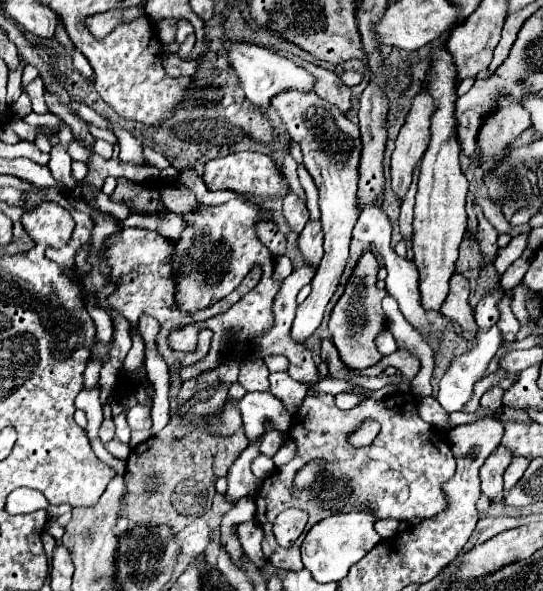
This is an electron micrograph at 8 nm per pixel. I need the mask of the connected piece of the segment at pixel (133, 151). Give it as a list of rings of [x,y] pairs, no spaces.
[[[110,123],[112,133],[120,139],[120,159],[126,163],[134,163],[134,165],[144,165],[142,163],[142,143],[138,139],[132,137],[130,131],[122,129],[116,123]]]

